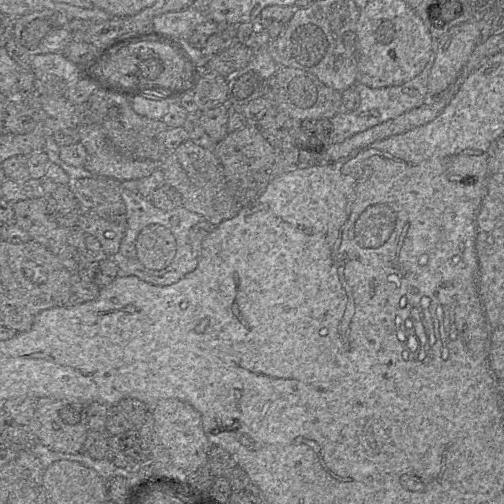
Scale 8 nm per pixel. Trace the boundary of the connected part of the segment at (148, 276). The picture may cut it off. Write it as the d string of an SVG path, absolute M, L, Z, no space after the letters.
M121 181L121 197L126 206L127 230L118 252L112 257L121 275L134 275L157 286L178 282L195 270L198 258L193 255L189 233L204 218L184 207L163 211L137 192L138 181Z

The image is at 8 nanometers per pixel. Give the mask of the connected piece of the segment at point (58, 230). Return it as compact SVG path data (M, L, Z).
M34 197L13 203L14 224L55 255L67 244L69 229L59 225L48 214L46 199Z

